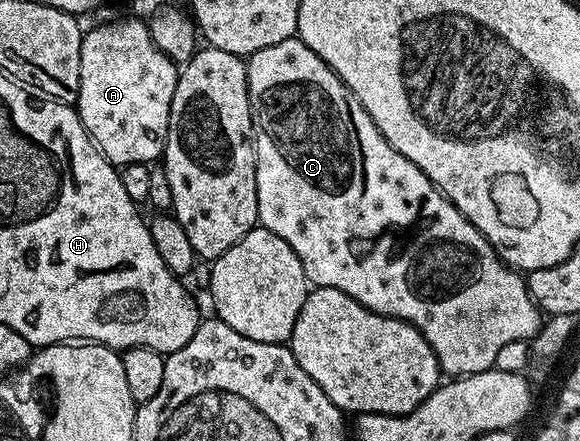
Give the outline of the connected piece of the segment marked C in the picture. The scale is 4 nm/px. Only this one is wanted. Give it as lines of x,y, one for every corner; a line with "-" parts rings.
295,37
280,41
280,45
260,49
246,59
246,76
250,112
254,122
258,221
261,226
276,233
276,237
292,245
292,253
300,257
300,265
304,265
306,278
314,287
335,287
340,289
340,293
348,293
348,297
360,301
360,305
364,305
370,311
410,323
422,334
424,341
432,345
438,358
438,366
450,377
475,375
491,370
497,364
494,362
497,361
498,354
505,347
510,347
521,339
529,341
537,335
538,328
544,322
544,315
530,296
525,278
515,268
502,262
498,252
483,237
480,229
476,229
476,225
472,225
472,221
468,221
464,213
456,209
453,201
446,198
415,163
408,161
408,157
404,157
396,149
392,149
392,145
388,145
388,141
382,136
362,102
354,95
354,90
319,55
312,53
307,43

